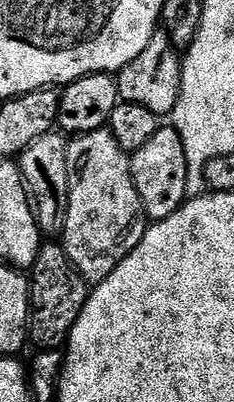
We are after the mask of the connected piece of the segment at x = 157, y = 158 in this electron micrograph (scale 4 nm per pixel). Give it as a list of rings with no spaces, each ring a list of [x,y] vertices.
[[[160,126],[145,146],[140,146],[130,156],[130,173],[140,194],[140,202],[146,211],[146,219],[157,222],[176,214],[187,201],[188,158],[184,154],[184,142],[173,126]]]

